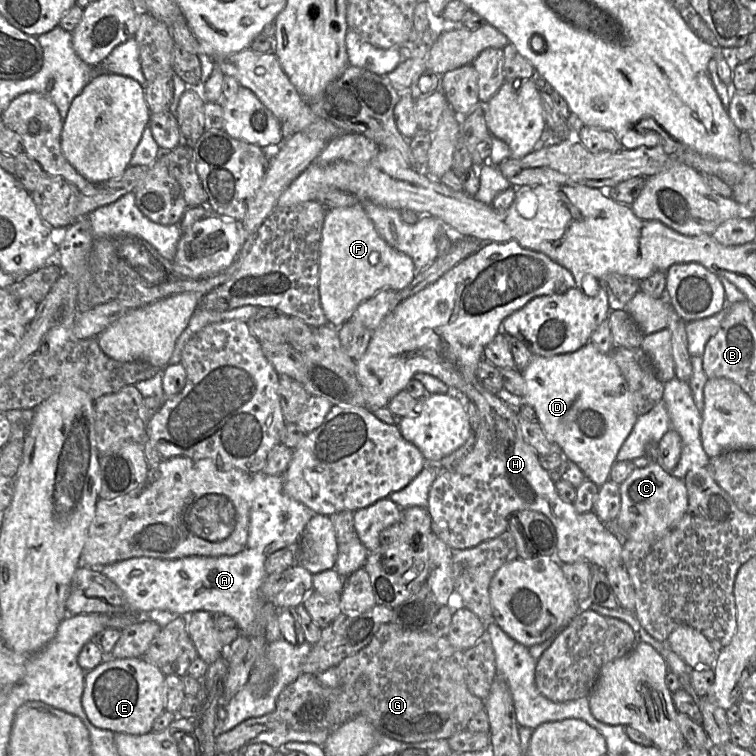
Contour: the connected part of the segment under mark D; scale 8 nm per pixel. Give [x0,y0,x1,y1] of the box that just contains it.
[521,341,638,487]

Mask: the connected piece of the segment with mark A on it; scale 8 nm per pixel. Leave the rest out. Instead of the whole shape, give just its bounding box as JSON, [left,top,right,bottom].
[98,471,315,636]

